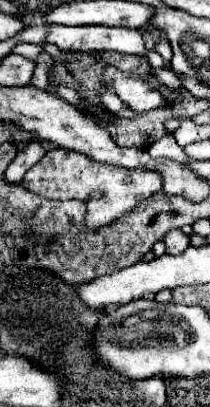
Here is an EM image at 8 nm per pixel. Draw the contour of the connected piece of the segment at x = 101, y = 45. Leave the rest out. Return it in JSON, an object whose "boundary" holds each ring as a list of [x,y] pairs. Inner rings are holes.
{"boundary":[[[48,24],[46,40],[60,50],[90,50],[90,52],[120,52],[148,56],[152,68],[164,68],[162,56],[156,50],[144,48],[144,38],[138,30],[104,28],[104,26],[58,26]]]}

